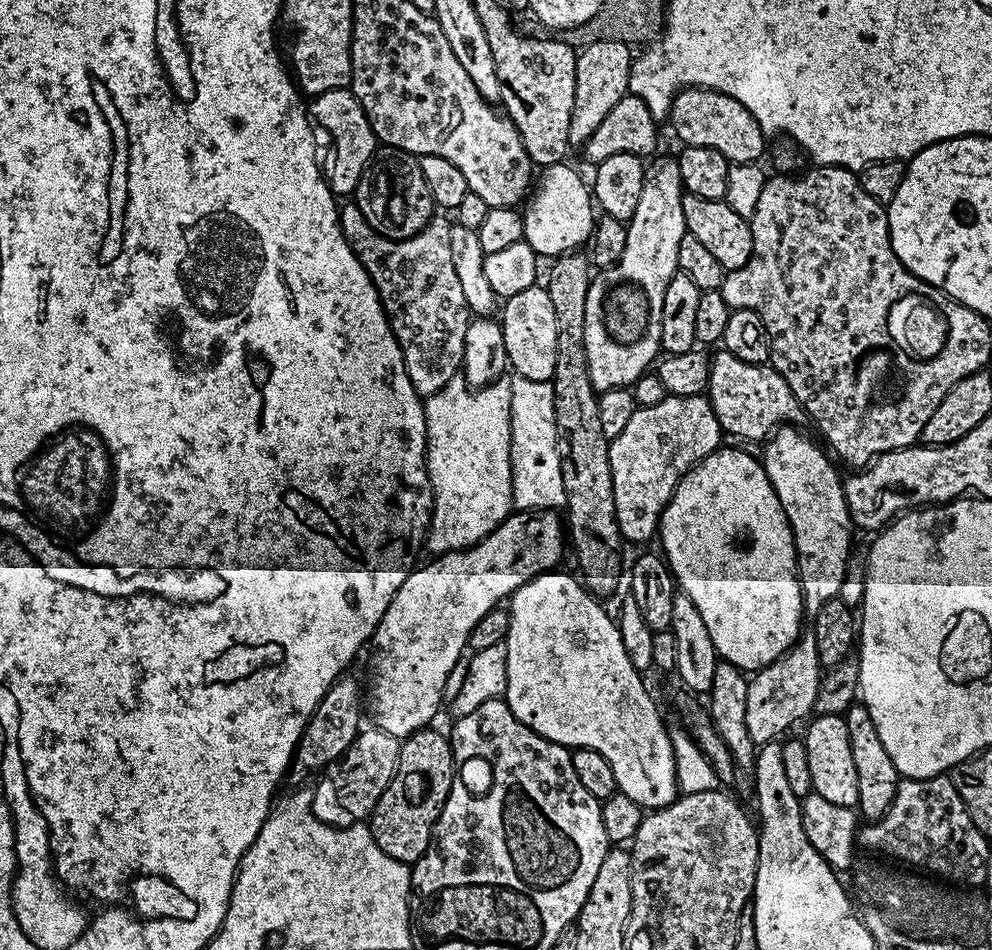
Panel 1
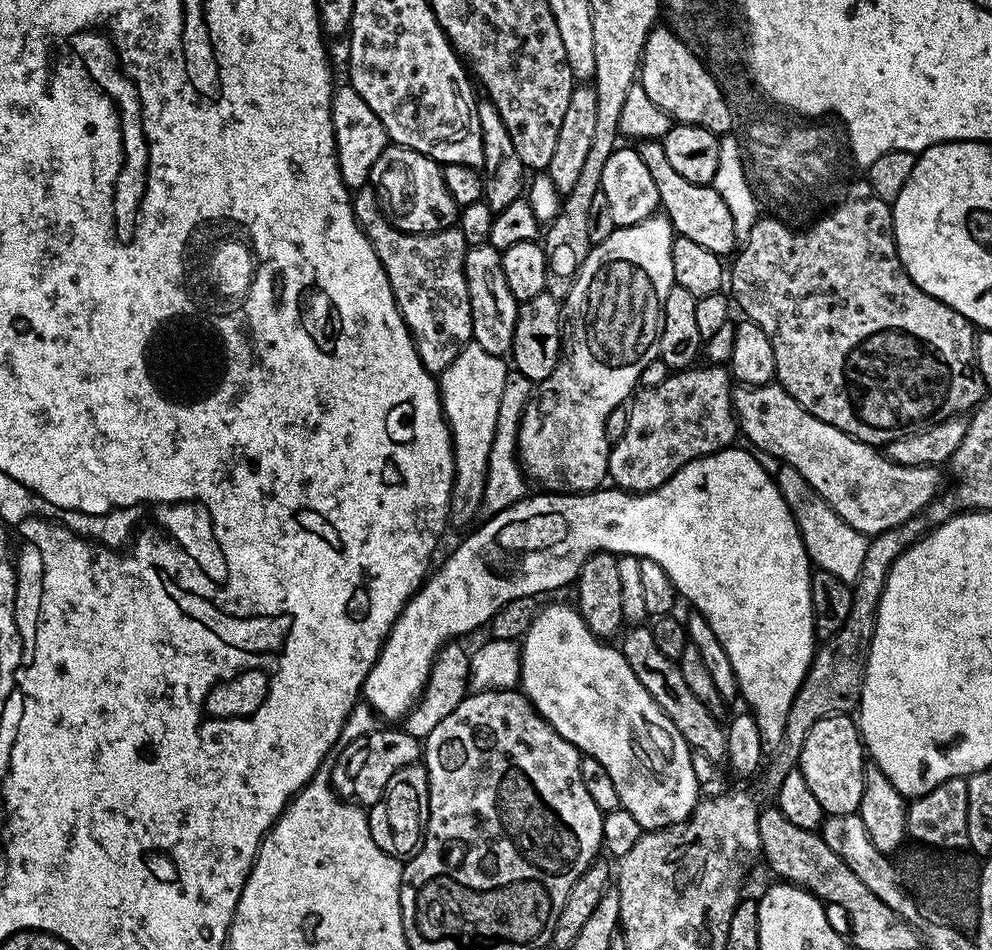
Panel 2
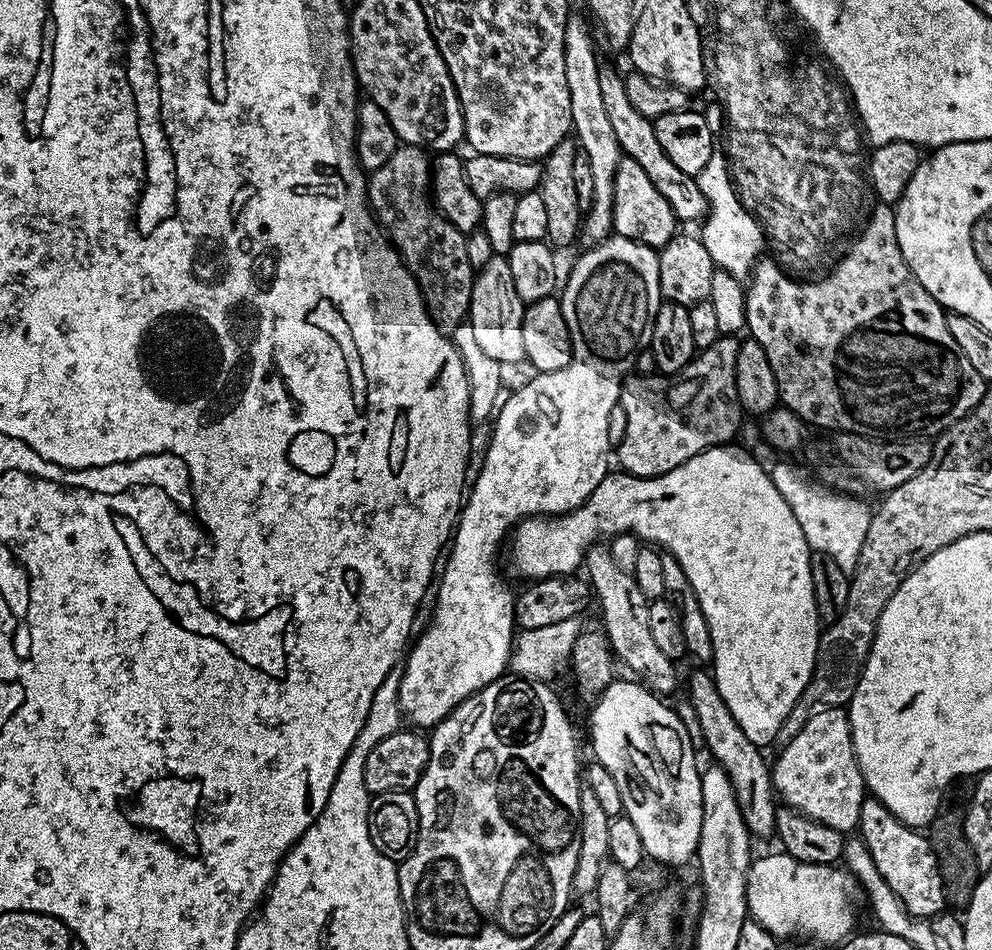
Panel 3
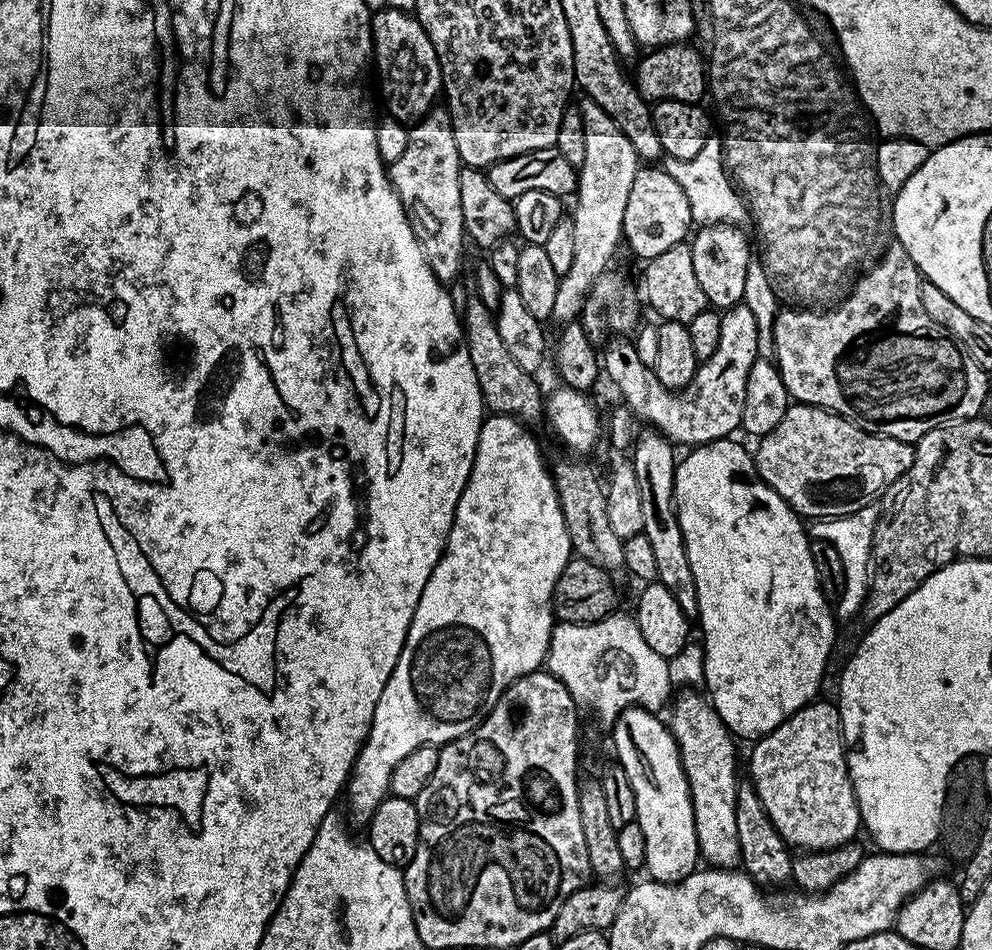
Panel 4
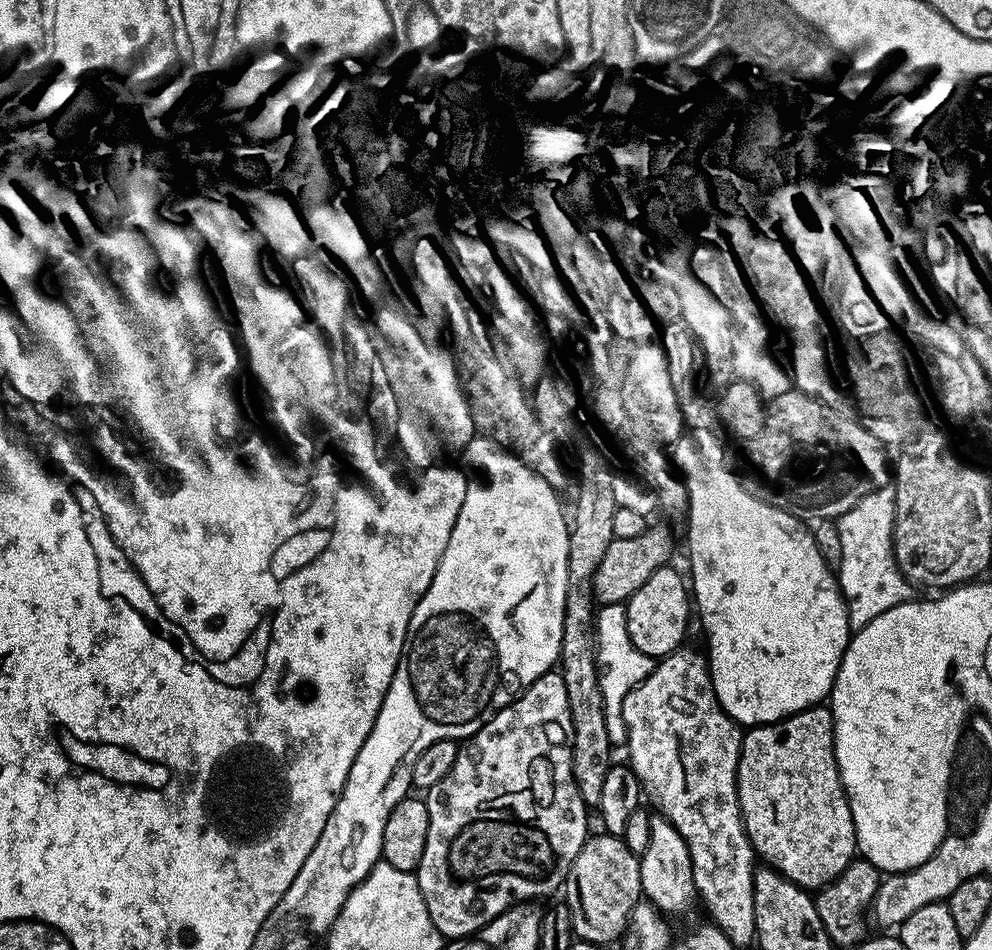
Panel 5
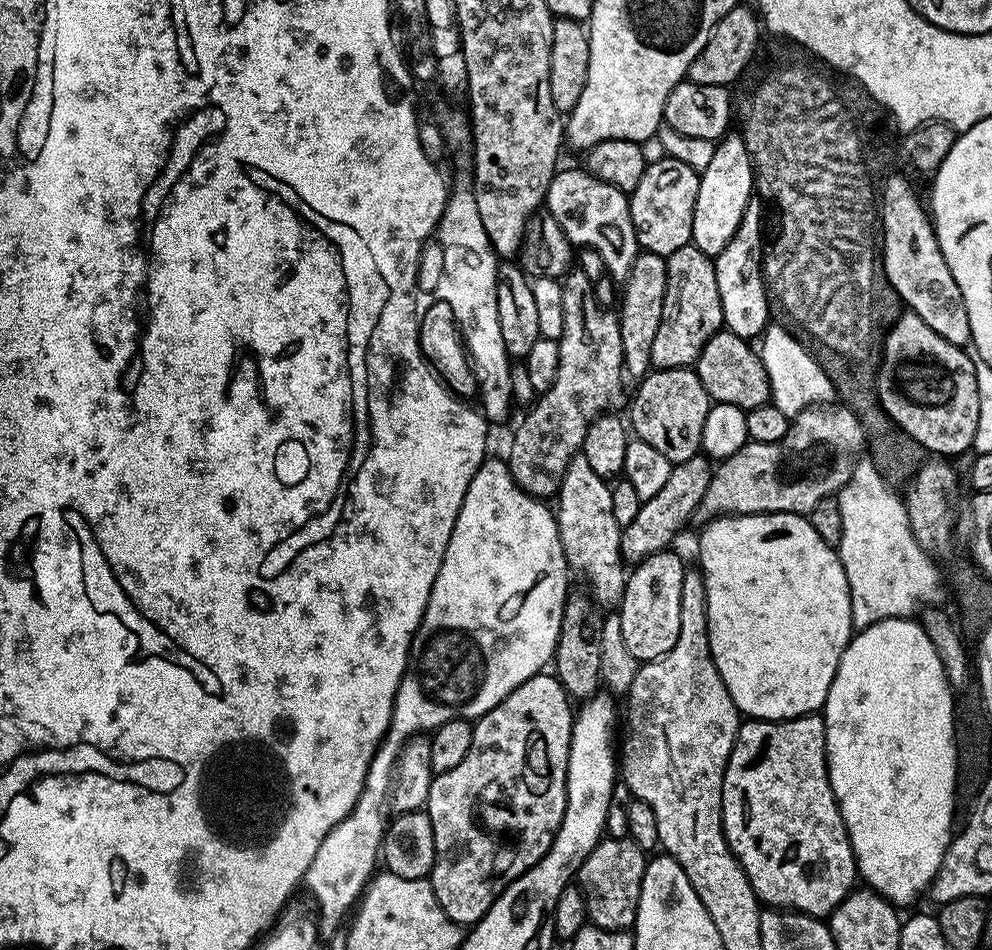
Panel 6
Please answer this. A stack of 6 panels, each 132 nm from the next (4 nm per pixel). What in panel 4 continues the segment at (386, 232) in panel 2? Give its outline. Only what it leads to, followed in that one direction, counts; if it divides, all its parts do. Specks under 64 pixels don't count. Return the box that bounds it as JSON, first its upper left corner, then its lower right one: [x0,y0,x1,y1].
[387,106,466,286]

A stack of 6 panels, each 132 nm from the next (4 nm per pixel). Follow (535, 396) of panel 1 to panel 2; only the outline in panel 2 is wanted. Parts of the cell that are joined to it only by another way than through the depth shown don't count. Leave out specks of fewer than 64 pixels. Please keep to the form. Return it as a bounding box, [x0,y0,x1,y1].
[477,370,534,521]

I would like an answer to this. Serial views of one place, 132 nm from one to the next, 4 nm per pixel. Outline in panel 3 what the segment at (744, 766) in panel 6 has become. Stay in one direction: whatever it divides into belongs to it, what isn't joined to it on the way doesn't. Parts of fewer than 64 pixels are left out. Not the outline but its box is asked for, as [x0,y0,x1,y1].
[771,708,866,833]

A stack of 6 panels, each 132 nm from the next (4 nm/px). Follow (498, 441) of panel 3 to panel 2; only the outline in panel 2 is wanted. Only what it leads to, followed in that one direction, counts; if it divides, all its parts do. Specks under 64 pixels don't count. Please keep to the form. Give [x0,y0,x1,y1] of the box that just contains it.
[516,214,676,494]

